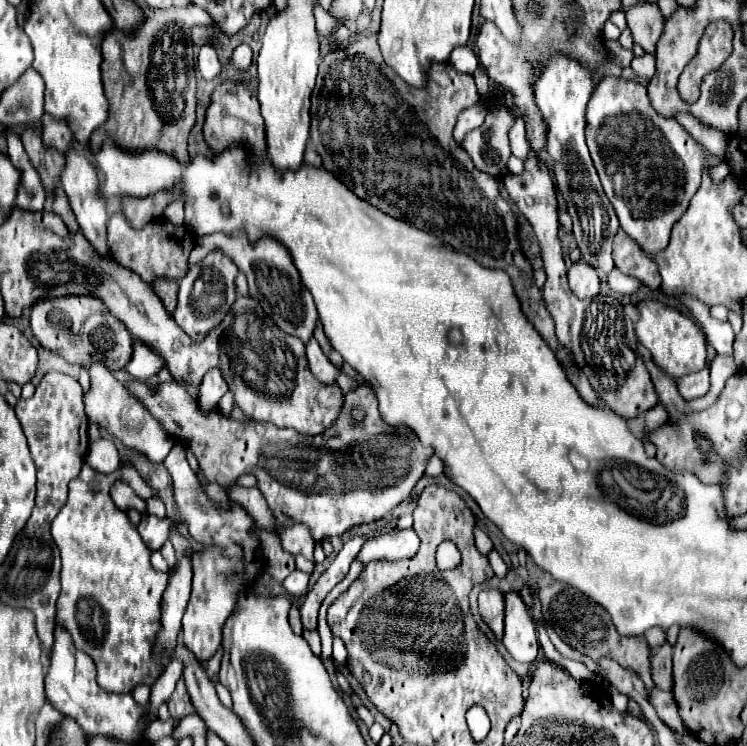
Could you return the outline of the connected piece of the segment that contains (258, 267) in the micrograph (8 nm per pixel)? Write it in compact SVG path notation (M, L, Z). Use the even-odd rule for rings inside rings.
M212 234L212 236L206 236L204 240L196 240L196 244L190 252L188 264L200 262L208 252L212 252L216 248L226 252L234 260L238 270L242 270L246 274L248 286L250 286L250 296L260 302L264 312L280 326L280 330L284 330L290 336L298 336L302 342L308 342L312 338L312 332L314 332L314 326L318 320L316 304L312 300L312 294L302 286L300 274L298 274L296 266L292 264L292 260L288 258L288 250L282 244L276 244L276 240L264 238L264 240L256 242L256 246L252 246L252 244L248 244L248 240L244 240L244 236Z

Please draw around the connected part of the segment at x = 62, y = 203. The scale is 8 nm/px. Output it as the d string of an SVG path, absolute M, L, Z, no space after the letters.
M56 186L56 190L54 190L54 204L52 204L52 212L56 212L56 214L64 220L64 224L66 224L68 228L70 228L70 224L72 224L72 232L76 232L78 224L76 224L74 212L72 212L72 208L70 208L70 204L68 204L66 192L64 192L60 186Z

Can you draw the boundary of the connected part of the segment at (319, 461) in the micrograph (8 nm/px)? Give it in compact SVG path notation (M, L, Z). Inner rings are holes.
M134 380L126 388L146 404L176 442L190 448L208 482L218 482L222 488L228 488L234 484L234 478L254 474L268 508L308 526L316 542L324 536L342 536L352 526L384 518L410 496L416 482L424 476L428 458L434 454L432 448L420 444L408 426L390 426L382 420L378 400L368 384L348 392L336 422L314 438L256 420L234 420L222 416L218 410L204 414L198 398L174 380L158 388L148 388ZM356 404L366 410L364 428L340 428L340 424L348 422L348 408Z

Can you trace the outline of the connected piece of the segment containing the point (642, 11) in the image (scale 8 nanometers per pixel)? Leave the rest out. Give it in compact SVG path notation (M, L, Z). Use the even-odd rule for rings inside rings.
M644 2L624 10L624 14L626 14L626 24L632 32L634 42L640 44L646 52L654 54L656 40L660 38L660 32L664 30L664 18L658 6Z

